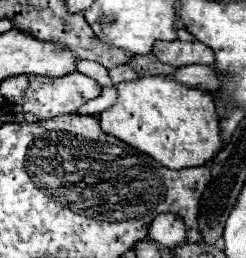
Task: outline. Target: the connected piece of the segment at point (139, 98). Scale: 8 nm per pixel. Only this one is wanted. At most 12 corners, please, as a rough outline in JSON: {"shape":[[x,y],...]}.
{"shape":[[120,82],[100,128],[174,170],[222,148],[210,92]]}

